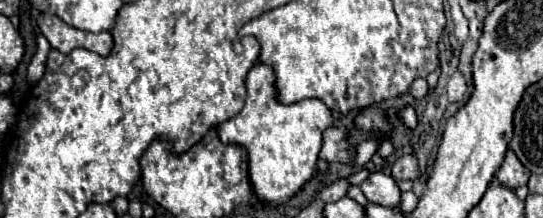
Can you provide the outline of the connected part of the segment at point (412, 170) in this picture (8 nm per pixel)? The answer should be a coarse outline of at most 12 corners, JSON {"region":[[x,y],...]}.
{"region":[[401,156],[391,176],[395,182],[415,180],[419,166],[415,156]]}

